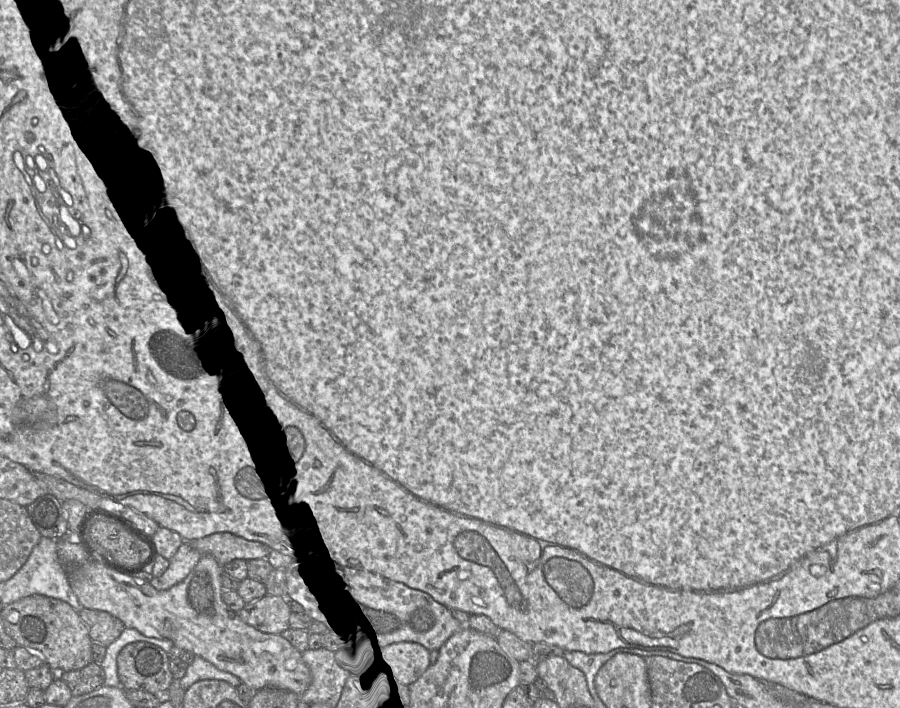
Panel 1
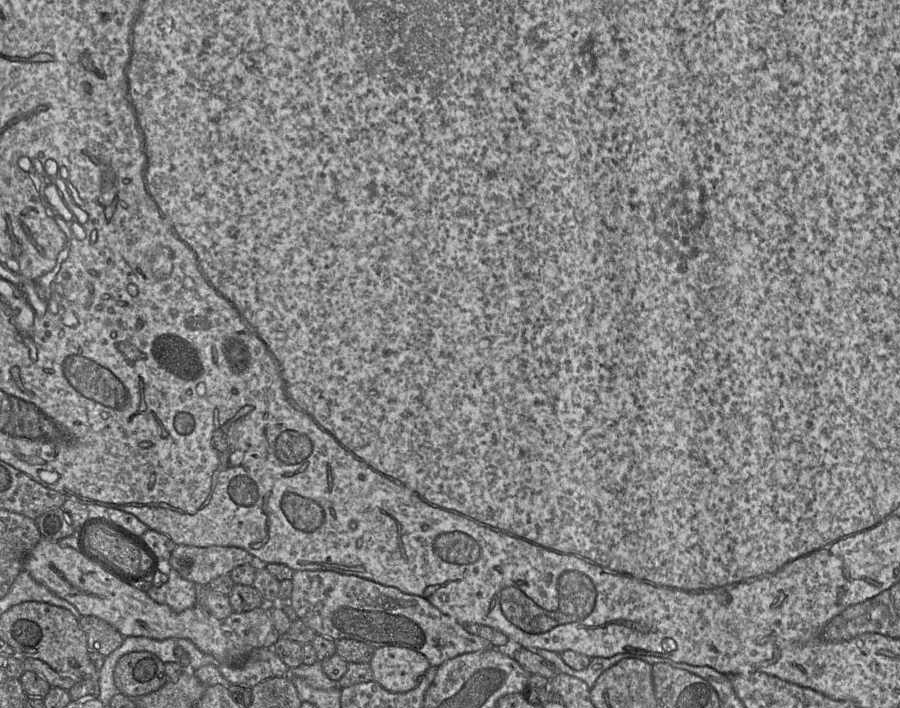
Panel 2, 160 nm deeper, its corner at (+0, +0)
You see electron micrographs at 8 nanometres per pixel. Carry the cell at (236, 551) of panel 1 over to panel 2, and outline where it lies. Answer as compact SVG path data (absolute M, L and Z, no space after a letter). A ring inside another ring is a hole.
M176 545L164 563L198 587L207 587L212 580L230 574L240 565L258 564L255 557L242 548L188 545Z

